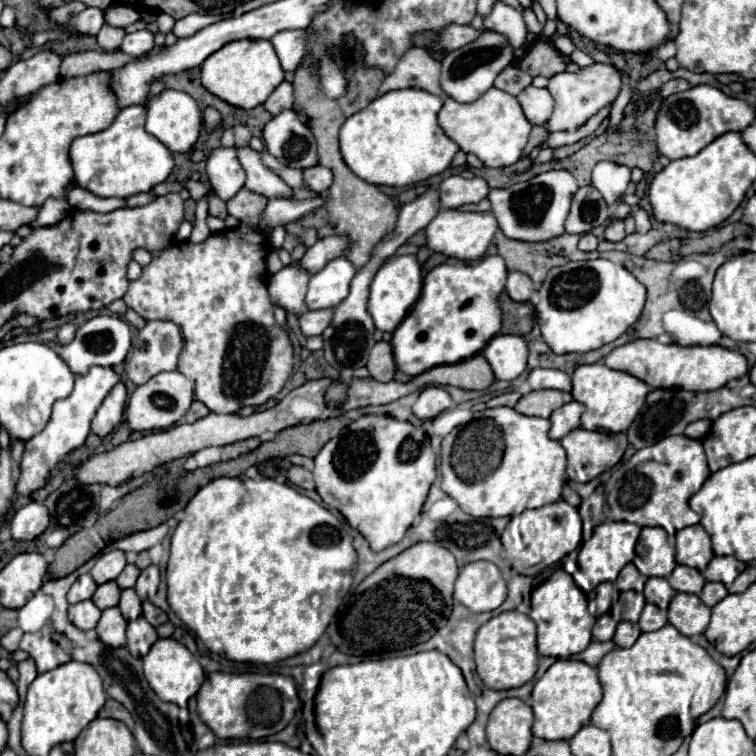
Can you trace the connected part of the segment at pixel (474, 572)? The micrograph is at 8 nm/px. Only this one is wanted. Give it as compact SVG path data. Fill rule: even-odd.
M472 562L460 570L454 596L472 612L490 612L506 600L506 592L506 580L492 562Z

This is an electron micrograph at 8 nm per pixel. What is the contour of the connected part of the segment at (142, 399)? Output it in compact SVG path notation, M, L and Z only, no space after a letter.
M178 370L160 372L152 380L148 380L146 384L138 386L136 392L130 396L130 400L128 400L130 406L126 408L126 422L130 424L132 430L138 430L138 432L152 432L152 430L170 428L170 426L178 424L182 420L182 416L188 412L188 408L194 400L192 396L194 396L192 380L188 380Z

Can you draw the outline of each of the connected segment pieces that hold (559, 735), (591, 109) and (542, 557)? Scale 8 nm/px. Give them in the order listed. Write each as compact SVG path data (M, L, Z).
M556 660L534 684L530 706L534 710L532 734L544 740L570 740L582 726L590 724L592 710L602 700L602 688L594 666L578 660Z
M594 64L590 68L580 70L578 74L572 72L562 72L550 78L548 84L548 92L554 98L554 112L552 118L548 120L548 130L550 132L558 132L558 130L576 130L578 126L582 126L592 114L596 114L602 106L610 104L616 100L618 92L620 92L620 74L614 66L608 64Z
M564 500L546 504L542 508L524 510L520 516L514 516L508 522L502 534L506 558L510 560L512 568L518 574L526 574L526 576L534 576L544 568L548 568L550 564L558 562L560 558L576 550L580 542L582 542L582 520L578 516L578 510Z

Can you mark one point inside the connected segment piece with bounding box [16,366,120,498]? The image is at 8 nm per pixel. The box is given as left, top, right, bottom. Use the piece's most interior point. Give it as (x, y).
(69, 425)

